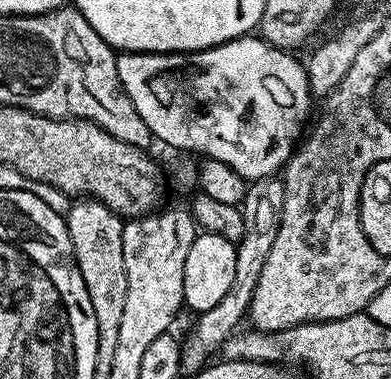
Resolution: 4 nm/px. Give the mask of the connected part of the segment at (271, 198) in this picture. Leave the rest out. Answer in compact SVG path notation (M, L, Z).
M281 178L258 179L246 188L246 196L240 204L240 238L237 240L238 260L236 261L236 277L232 281L232 289L212 309L201 312L198 319L198 336L194 344L184 351L185 358L198 359L205 351L218 347L238 327L241 319L247 318L250 302L254 296L256 285L260 281L260 269L264 269L264 261L268 261L268 253L272 249L272 241L276 241L276 233L282 216L282 206L286 196L286 184Z

